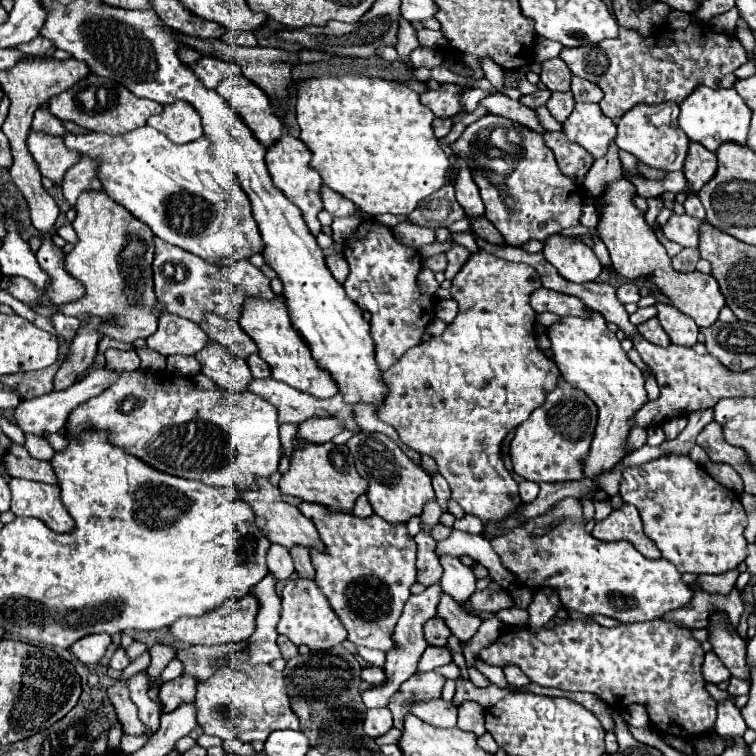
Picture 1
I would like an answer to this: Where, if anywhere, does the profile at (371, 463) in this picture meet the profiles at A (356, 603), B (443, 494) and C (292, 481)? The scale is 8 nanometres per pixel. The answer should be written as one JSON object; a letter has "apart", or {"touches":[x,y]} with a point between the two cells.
{"A":{"touches":[387,520]},"B":{"touches":[431,483]},"C":{"touches":[356,468]}}

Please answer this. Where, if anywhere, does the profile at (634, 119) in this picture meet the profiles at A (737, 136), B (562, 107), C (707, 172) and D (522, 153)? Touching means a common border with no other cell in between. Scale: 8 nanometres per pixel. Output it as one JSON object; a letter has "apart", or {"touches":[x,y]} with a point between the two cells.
{"A":{"touches":[678,124]},"B":"apart","C":{"touches":[685,155]},"D":"apart"}

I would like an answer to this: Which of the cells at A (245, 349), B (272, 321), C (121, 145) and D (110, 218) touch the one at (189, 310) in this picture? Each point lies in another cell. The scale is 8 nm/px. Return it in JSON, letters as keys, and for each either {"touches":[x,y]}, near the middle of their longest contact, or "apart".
{"A":{"touches":[220,317]},"B":{"touches":[254,296]},"C":{"touches":[197,254]},"D":{"touches":[152,270]}}

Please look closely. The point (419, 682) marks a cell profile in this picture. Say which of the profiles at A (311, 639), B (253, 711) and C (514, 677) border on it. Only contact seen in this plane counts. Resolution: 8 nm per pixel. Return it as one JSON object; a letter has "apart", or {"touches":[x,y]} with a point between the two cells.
{"A":"apart","B":"apart","C":"apart"}

